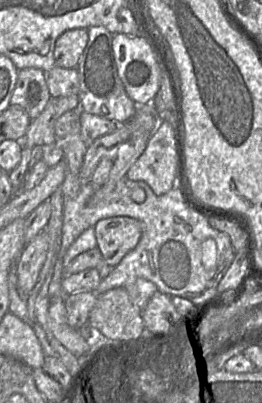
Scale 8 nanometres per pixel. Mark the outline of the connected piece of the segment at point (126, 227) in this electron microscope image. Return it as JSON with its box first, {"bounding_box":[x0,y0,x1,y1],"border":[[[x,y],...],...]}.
{"bounding_box":[94,216,143,267],"border":[[[127,216],[101,219],[94,225],[94,229],[97,247],[110,267],[118,265],[137,246],[143,233],[142,223]]]}

